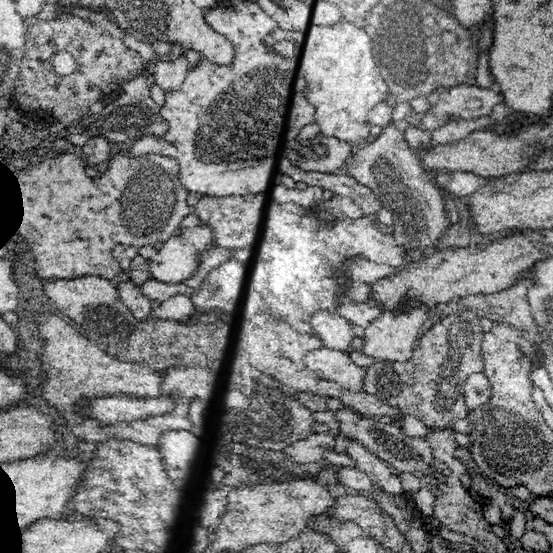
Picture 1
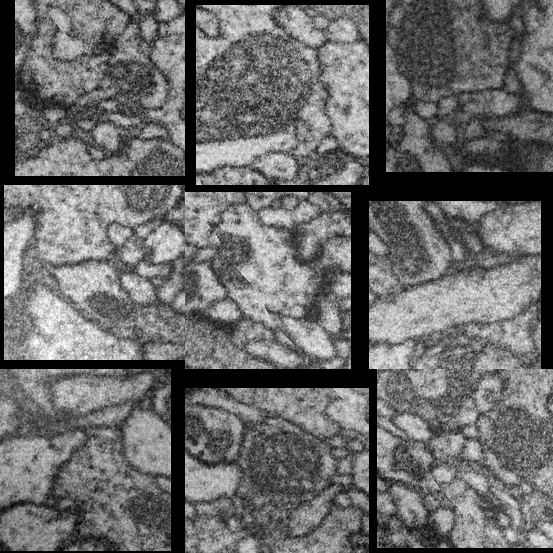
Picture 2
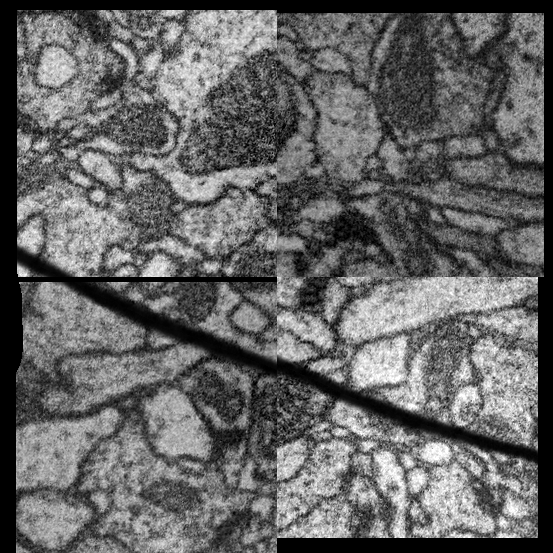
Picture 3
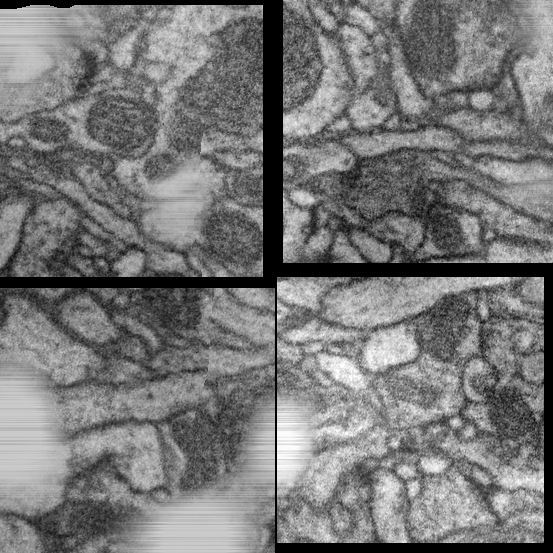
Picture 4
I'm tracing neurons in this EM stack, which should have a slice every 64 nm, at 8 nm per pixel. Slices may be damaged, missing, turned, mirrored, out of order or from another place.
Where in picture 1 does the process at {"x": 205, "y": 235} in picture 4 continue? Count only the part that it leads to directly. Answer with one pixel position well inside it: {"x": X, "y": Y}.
{"x": 284, "y": 251}

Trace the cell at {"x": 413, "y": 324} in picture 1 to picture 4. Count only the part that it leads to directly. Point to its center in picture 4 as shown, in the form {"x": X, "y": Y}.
{"x": 390, "y": 348}

